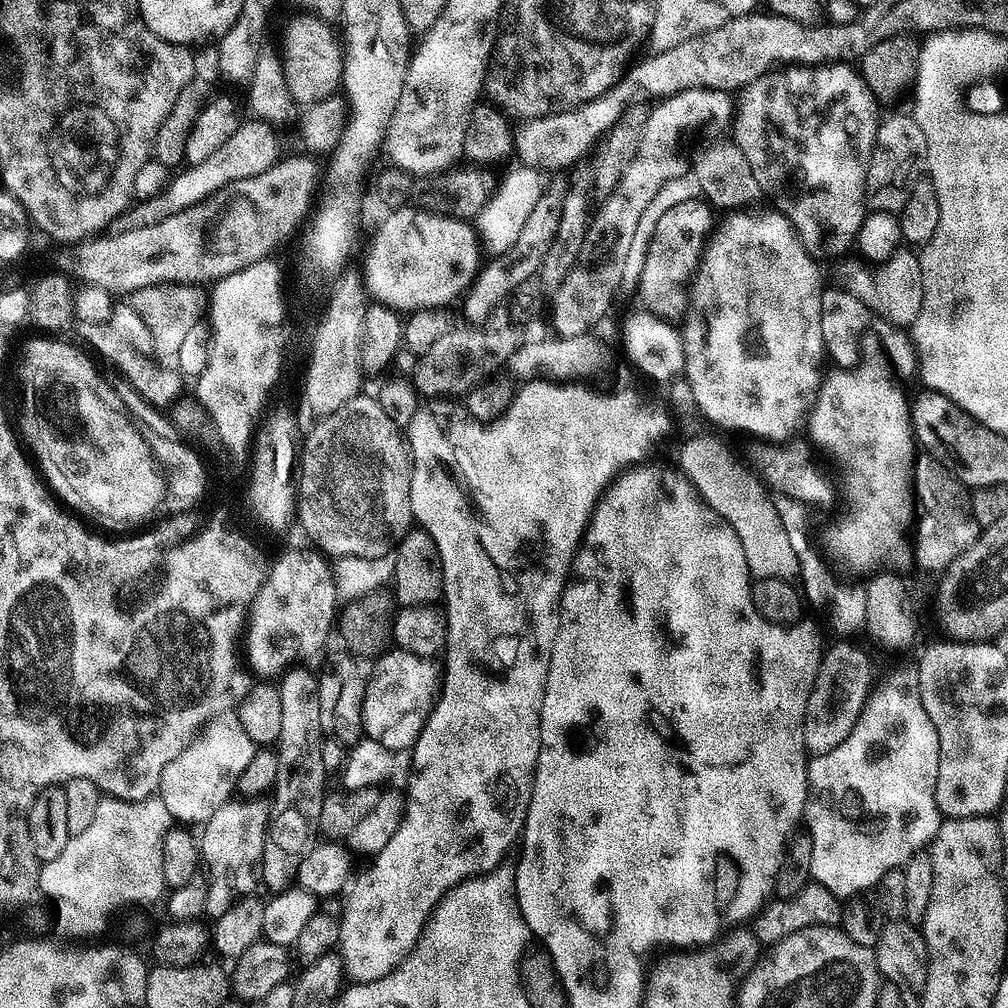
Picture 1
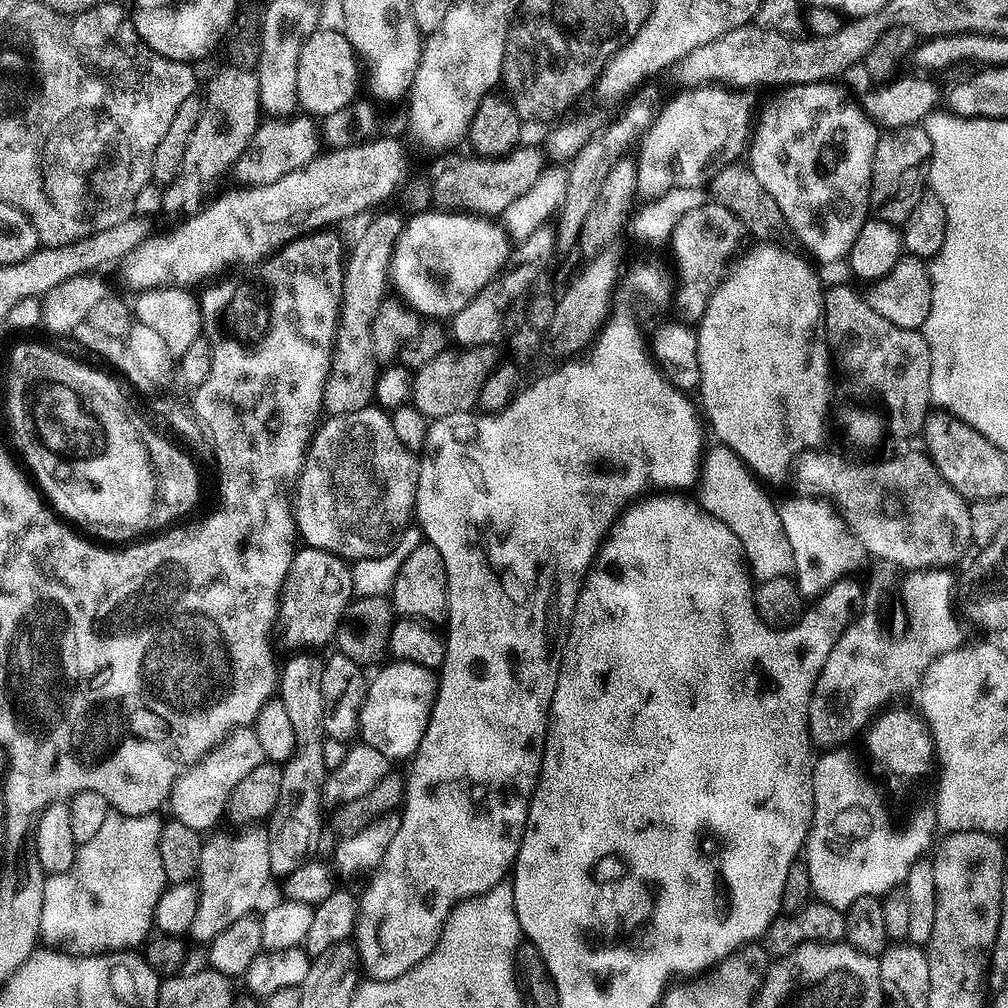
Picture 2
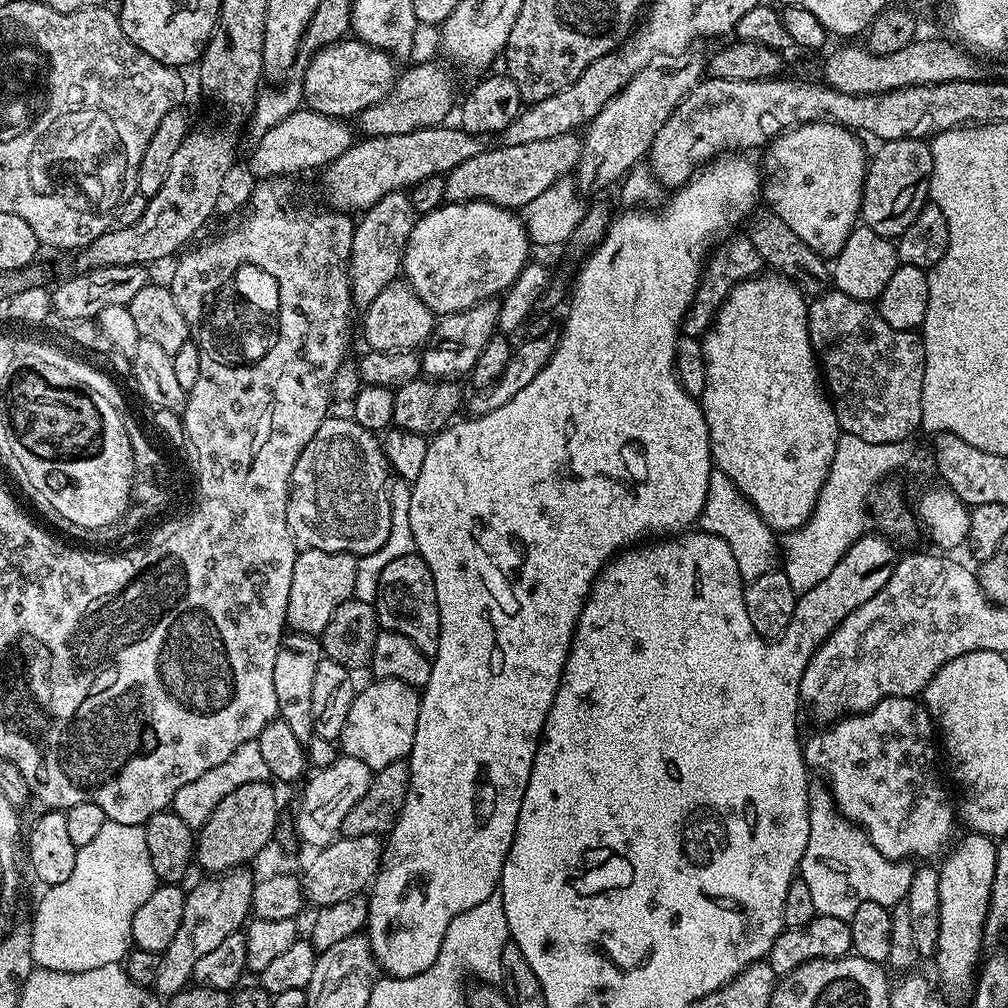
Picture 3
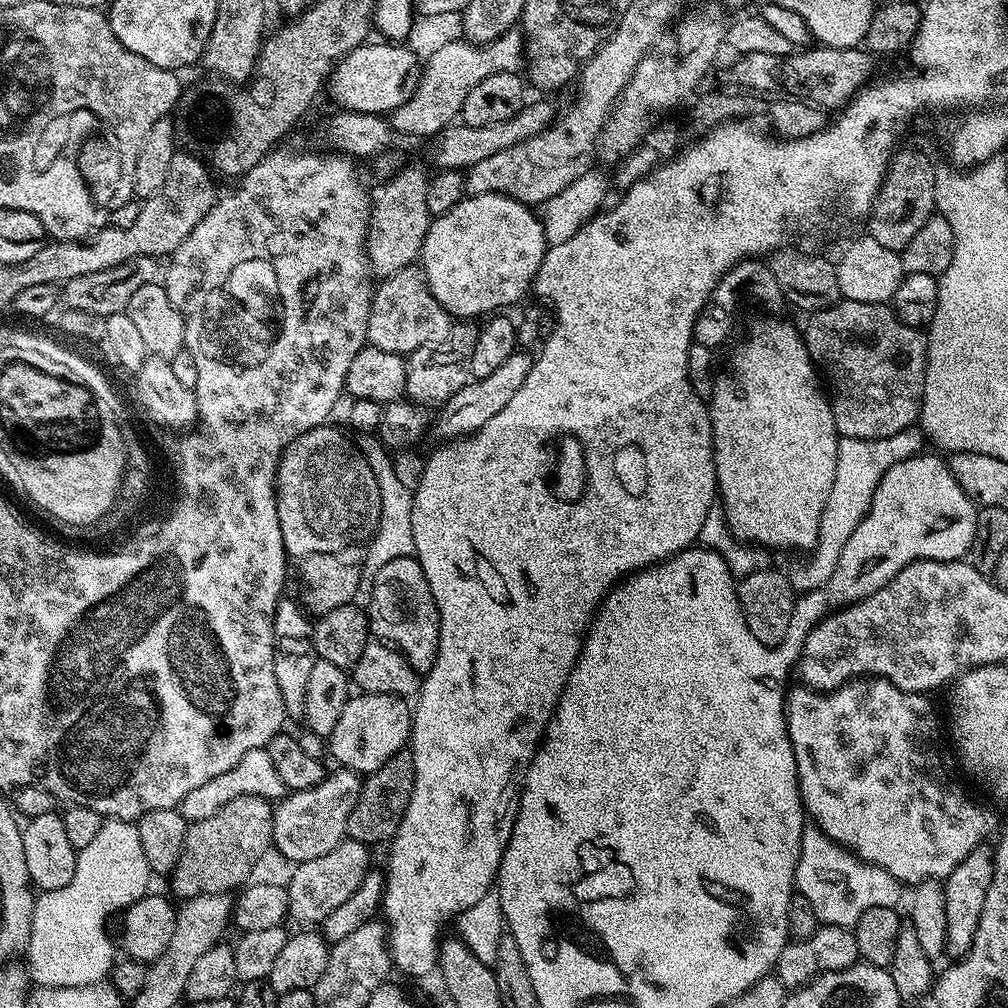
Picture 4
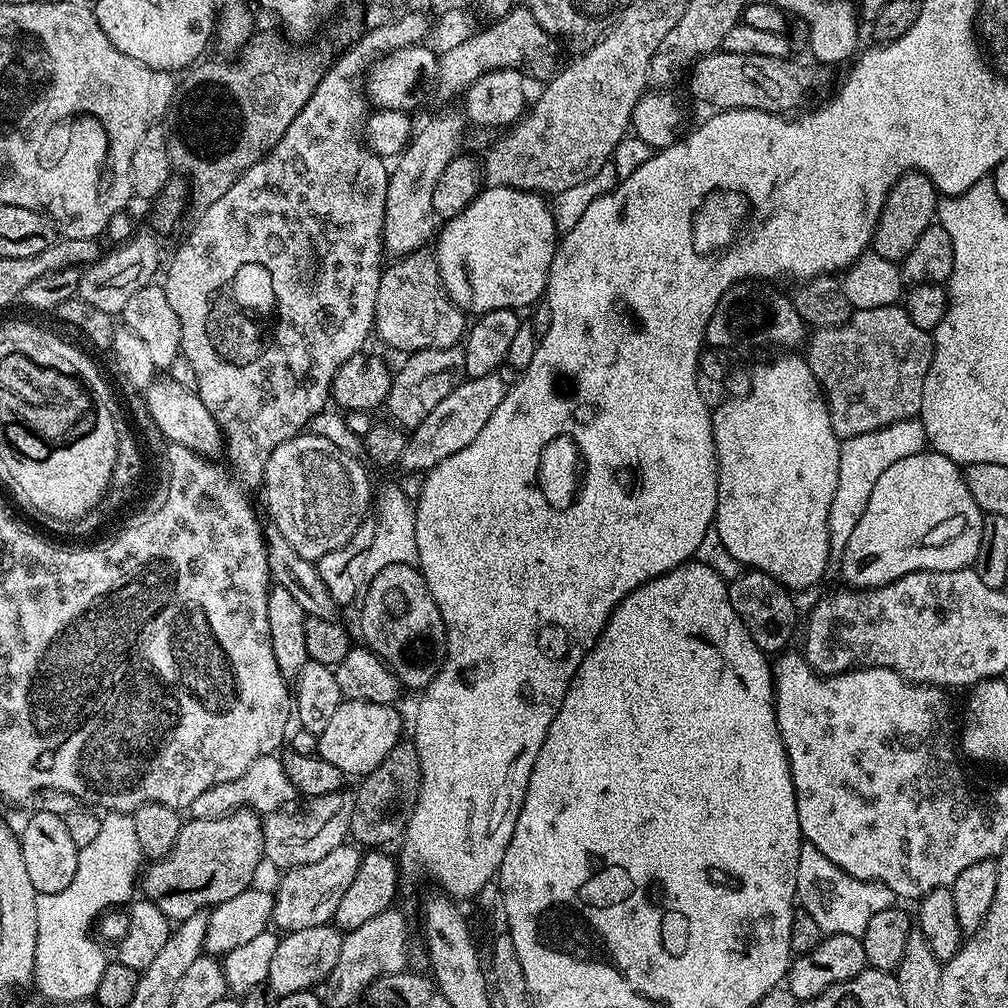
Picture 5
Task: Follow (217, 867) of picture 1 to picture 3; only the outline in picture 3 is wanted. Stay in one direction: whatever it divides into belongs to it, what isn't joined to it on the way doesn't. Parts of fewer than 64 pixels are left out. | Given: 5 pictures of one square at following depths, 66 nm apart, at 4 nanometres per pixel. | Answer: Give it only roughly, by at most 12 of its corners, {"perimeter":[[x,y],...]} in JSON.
{"perimeter":[[246,870],[204,878],[152,980],[171,998],[198,959],[239,931],[255,886]]}

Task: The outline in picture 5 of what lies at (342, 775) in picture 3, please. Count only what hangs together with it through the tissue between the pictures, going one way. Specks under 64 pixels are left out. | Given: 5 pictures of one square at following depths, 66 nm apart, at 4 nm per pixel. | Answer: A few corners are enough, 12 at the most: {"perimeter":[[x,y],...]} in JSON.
{"perimeter":[[351,791],[263,817],[264,859],[318,862],[349,839]]}

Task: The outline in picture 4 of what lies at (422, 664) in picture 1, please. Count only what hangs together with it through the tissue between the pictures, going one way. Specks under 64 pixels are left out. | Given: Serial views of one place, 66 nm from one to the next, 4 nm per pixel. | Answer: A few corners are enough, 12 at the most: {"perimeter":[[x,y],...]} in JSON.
{"perimeter":[[353,695],[326,738],[339,767],[376,774],[405,751],[407,699]]}

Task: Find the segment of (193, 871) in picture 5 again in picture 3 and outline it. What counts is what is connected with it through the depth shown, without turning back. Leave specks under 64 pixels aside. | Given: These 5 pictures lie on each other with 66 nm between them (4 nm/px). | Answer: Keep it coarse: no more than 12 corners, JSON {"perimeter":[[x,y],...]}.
{"perimeter":[[246,782],[198,829],[194,860],[224,874],[274,840],[280,804]]}

